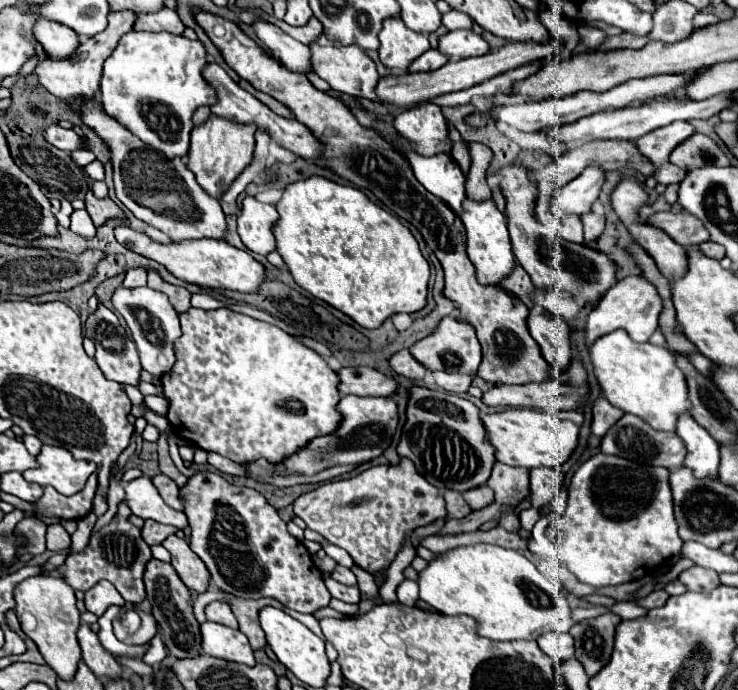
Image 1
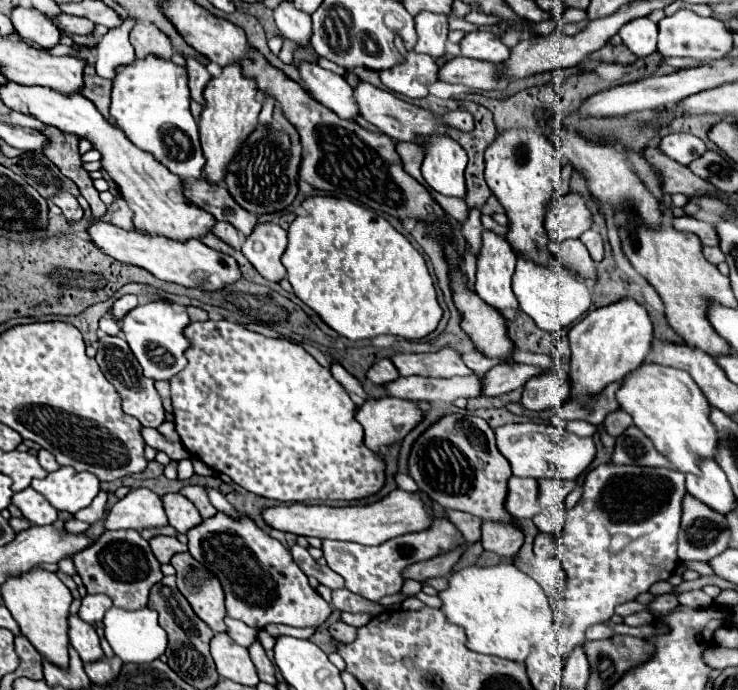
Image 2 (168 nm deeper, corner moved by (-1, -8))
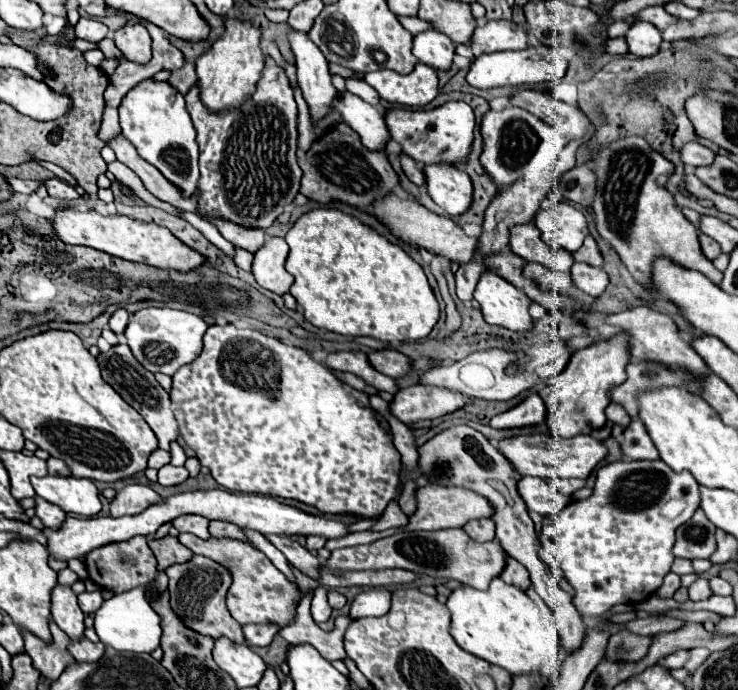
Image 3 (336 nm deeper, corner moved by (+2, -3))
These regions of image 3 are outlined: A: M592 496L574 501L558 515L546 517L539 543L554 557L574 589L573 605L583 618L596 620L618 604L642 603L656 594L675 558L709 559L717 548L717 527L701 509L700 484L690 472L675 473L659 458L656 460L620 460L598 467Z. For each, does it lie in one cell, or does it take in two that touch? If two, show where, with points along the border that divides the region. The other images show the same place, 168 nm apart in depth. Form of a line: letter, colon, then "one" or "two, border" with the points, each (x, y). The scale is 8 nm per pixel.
A: two, border (700, 508), (675, 532), (675, 541), (671, 547), (671, 552), (675, 557)

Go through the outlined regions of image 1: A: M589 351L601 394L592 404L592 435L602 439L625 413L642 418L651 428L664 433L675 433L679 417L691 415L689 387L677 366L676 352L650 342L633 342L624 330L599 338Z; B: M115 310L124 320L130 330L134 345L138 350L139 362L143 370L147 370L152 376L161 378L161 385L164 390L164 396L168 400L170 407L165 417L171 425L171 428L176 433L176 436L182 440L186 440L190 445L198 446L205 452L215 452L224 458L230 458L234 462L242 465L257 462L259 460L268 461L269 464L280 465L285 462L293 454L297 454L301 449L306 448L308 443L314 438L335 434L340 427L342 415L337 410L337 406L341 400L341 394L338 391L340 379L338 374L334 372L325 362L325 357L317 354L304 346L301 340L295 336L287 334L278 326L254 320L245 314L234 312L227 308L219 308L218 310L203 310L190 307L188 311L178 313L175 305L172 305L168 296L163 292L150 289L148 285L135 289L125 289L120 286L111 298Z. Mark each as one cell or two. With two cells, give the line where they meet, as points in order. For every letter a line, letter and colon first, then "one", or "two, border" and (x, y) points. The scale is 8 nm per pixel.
A: two, border (601, 395), (613, 405), (625, 412)
B: two, border (179, 313), (178, 321), (181, 334), (174, 341), (176, 359), (173, 366), (160, 377)

